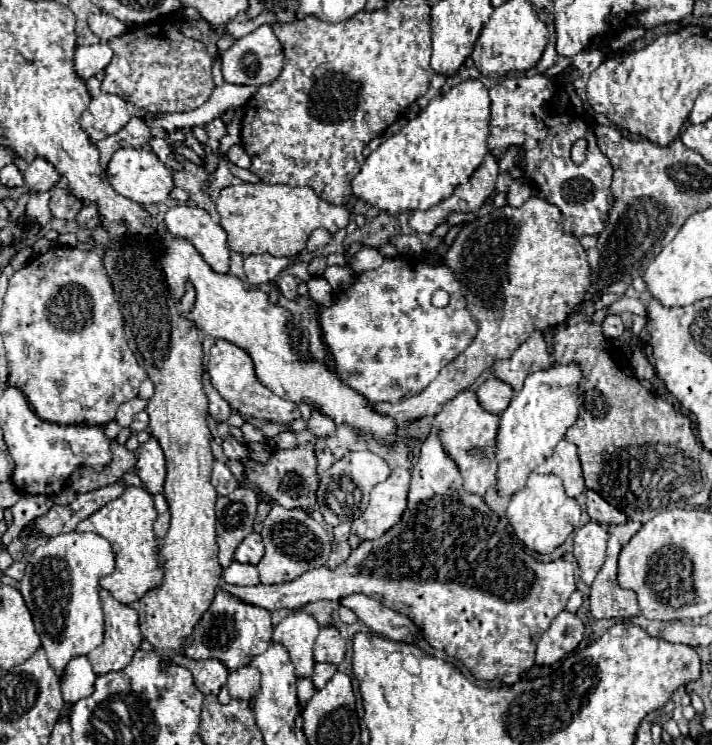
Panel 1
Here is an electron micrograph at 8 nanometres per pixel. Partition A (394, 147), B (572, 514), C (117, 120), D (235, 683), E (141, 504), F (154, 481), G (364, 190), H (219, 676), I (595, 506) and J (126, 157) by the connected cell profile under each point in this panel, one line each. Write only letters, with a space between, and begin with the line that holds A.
A G
B
C
D
E
F
H
I
J

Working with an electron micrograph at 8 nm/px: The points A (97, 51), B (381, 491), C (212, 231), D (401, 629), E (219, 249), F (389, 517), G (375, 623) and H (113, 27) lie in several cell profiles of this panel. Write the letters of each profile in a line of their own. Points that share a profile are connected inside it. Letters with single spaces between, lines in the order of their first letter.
A
B F
C E
D G
H

